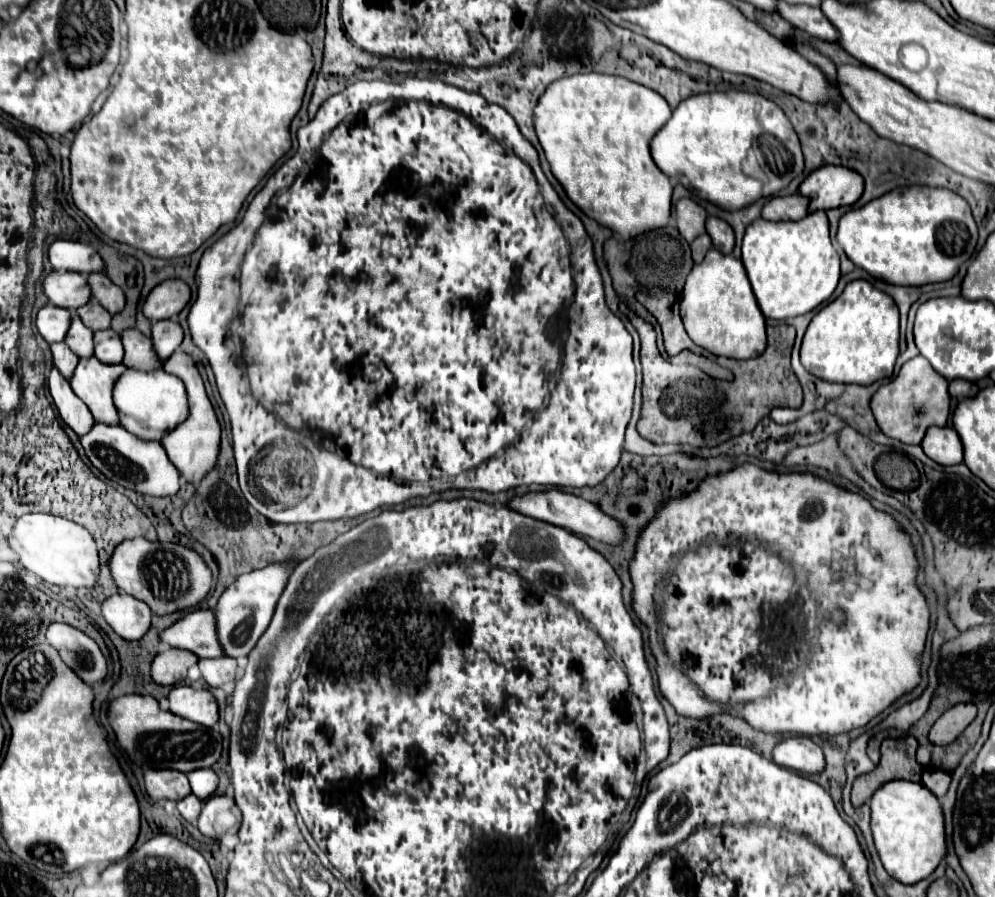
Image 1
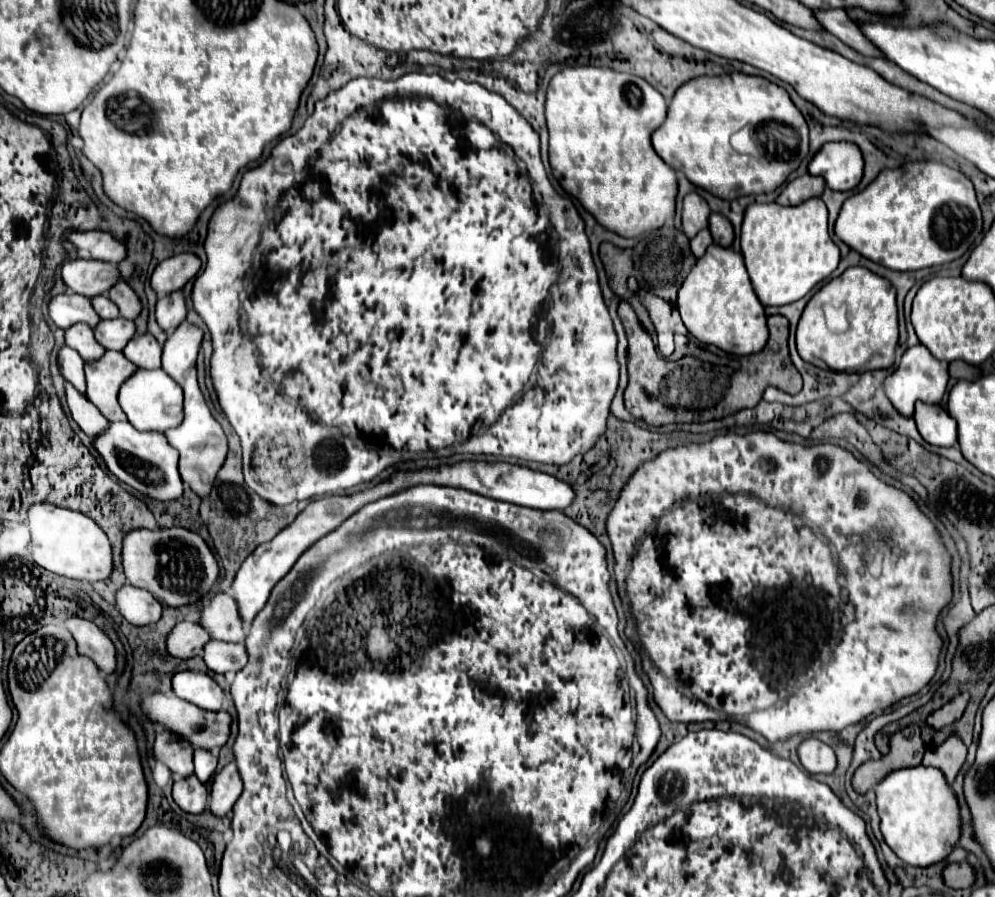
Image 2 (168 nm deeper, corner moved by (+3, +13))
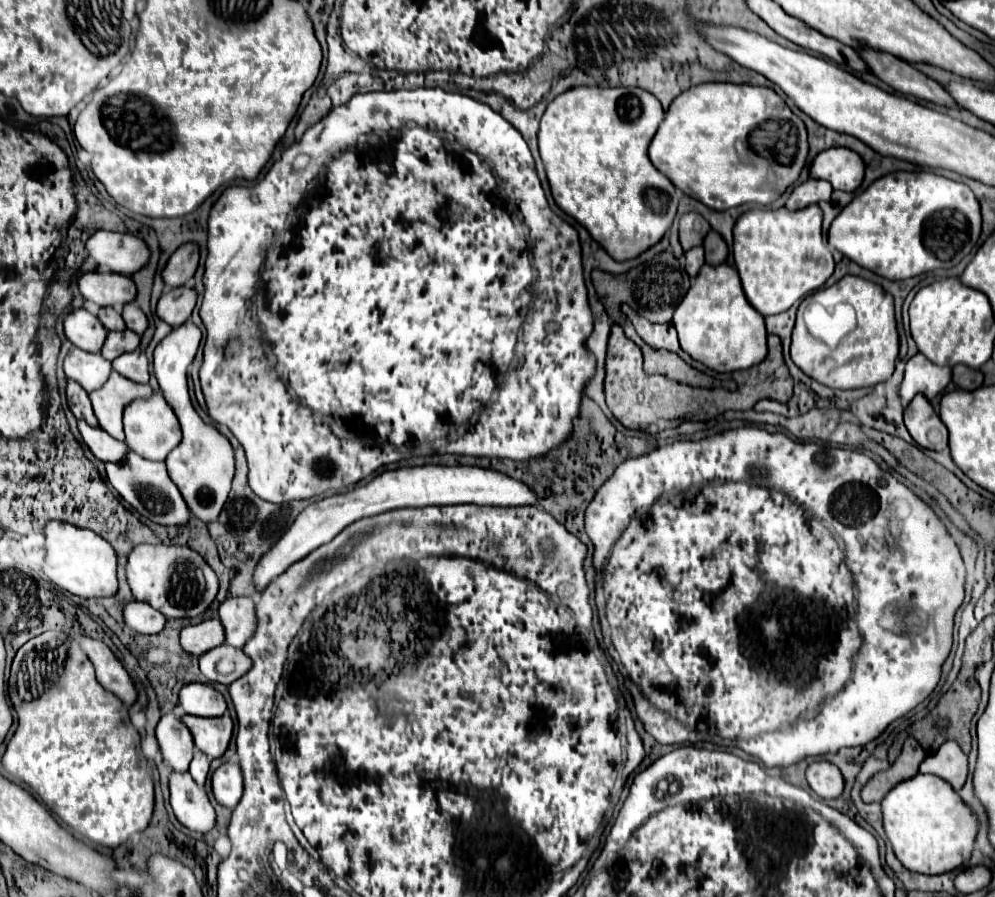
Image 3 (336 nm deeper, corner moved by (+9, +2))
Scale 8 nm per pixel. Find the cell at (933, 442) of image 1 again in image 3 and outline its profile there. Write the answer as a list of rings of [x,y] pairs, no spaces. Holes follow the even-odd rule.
[[[915,395],[915,399],[905,407],[905,425],[915,443],[923,449],[947,451],[947,427],[925,395]]]

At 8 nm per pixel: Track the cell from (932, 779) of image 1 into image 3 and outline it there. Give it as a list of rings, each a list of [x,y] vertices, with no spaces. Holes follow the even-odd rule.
[[[947,741],[939,747],[935,755],[929,755],[921,763],[919,771],[937,775],[951,783],[955,791],[959,791],[967,781],[967,755],[955,741]]]

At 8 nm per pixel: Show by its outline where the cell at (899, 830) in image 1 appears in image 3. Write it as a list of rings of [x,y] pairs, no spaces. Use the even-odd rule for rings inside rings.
[[[915,775],[899,783],[883,799],[883,827],[899,861],[915,873],[941,875],[971,859],[979,831],[979,815],[937,775]]]

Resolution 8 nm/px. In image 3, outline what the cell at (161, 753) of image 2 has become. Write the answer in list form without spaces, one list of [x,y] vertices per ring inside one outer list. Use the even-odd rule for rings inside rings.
[[[165,713],[157,723],[157,741],[163,757],[175,771],[187,771],[193,757],[193,737],[175,713]]]

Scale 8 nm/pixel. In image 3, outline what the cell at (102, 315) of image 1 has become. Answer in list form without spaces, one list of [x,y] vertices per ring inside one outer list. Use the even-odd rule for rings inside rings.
[[[103,307],[99,309],[97,317],[101,319],[101,323],[105,325],[107,331],[123,331],[125,329],[125,321],[121,317],[121,311],[113,309],[113,307]]]

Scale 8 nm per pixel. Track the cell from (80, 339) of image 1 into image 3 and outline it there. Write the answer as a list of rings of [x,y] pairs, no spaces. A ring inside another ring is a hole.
[[[73,347],[67,357],[65,357],[65,375],[79,383],[87,393],[99,389],[109,373],[111,373],[111,363],[101,357],[101,353],[89,353]]]

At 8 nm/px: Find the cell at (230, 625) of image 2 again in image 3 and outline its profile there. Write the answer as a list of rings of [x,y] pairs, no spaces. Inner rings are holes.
[[[229,597],[219,607],[219,619],[223,621],[227,643],[243,647],[257,629],[255,603],[251,597]]]

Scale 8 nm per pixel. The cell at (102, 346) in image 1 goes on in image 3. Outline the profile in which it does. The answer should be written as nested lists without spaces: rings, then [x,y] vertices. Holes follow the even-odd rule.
[[[129,329],[119,331],[119,333],[109,333],[105,339],[105,345],[101,349],[101,355],[109,361],[113,361],[115,357],[127,353],[127,351],[135,351],[139,347],[141,337]]]

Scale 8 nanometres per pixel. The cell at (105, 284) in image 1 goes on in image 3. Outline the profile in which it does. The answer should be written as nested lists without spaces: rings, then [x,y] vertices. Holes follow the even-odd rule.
[[[127,303],[127,305],[123,307],[123,319],[125,319],[125,323],[127,323],[127,329],[131,329],[131,331],[135,331],[135,333],[139,333],[139,335],[143,335],[145,329],[149,327],[147,317],[145,317],[145,313],[139,309],[137,303]]]

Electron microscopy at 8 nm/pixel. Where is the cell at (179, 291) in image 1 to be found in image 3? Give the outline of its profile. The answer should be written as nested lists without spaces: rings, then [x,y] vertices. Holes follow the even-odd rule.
[[[185,243],[181,245],[169,259],[167,267],[163,269],[163,281],[167,287],[181,287],[185,285],[199,265],[199,245]]]

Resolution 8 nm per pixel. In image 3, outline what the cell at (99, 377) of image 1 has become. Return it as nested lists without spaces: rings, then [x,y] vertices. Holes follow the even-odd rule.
[[[111,371],[111,377],[103,387],[99,387],[95,393],[91,393],[93,411],[99,419],[101,429],[105,429],[111,437],[117,441],[125,441],[123,435],[123,409],[139,399],[139,397],[151,397],[153,389],[149,385],[139,385],[133,381],[127,381],[123,375]]]

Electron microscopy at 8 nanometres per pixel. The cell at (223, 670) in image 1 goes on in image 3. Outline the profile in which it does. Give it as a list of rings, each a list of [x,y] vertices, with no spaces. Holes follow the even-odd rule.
[[[219,645],[199,657],[199,667],[209,681],[231,685],[251,669],[251,659],[243,653],[243,649]]]

